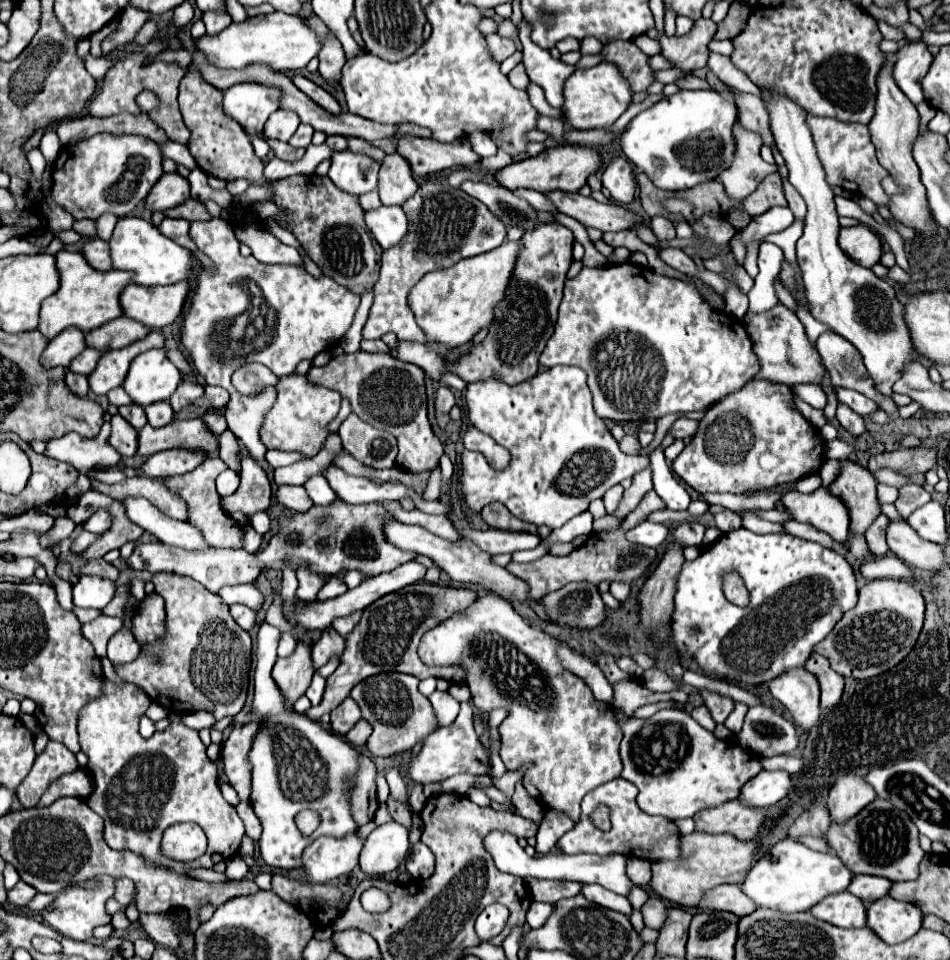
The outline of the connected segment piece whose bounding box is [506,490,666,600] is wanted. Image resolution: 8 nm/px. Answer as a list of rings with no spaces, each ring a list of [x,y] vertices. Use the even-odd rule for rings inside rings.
[[[650,490],[642,502],[624,518],[624,524],[620,530],[614,532],[604,532],[604,534],[592,534],[588,538],[588,542],[580,548],[576,548],[574,552],[570,552],[568,556],[554,556],[554,554],[546,554],[536,562],[530,564],[518,564],[518,562],[510,562],[506,566],[508,572],[512,572],[514,576],[518,576],[520,580],[528,582],[530,590],[534,592],[534,600],[540,600],[542,596],[546,596],[548,592],[560,590],[562,586],[566,586],[568,582],[580,582],[580,580],[588,580],[592,584],[600,584],[602,580],[620,580],[630,584],[632,580],[636,580],[640,574],[644,574],[652,562],[654,562],[654,548],[644,548],[644,546],[634,546],[630,542],[626,542],[624,534],[638,526],[640,522],[646,520],[646,516],[654,510],[662,510],[666,508],[664,502],[660,500],[660,496]]]

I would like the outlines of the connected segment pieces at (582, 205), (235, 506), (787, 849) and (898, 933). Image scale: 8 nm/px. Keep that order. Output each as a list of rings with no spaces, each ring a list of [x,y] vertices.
[[[548,192],[548,200],[556,206],[558,212],[572,216],[586,228],[596,228],[602,232],[618,232],[628,230],[638,218],[636,214],[628,212],[622,206],[616,204],[600,204],[592,196],[586,198],[582,194],[570,194],[570,192]]]
[[[244,456],[241,461],[240,486],[232,496],[222,498],[222,508],[226,512],[240,510],[244,514],[252,514],[258,510],[266,510],[270,506],[270,480],[266,472],[250,458]]]
[[[784,838],[776,846],[772,846],[752,866],[746,882],[742,884],[742,890],[758,906],[790,914],[790,912],[810,910],[826,896],[844,892],[850,886],[852,878],[854,878],[854,874],[844,866],[844,862],[840,862],[840,858],[836,854],[814,852],[800,842],[794,842],[792,838]]]
[[[892,896],[872,902],[866,914],[868,914],[868,926],[886,944],[900,944],[912,938],[922,928],[924,918],[918,906],[894,900]]]

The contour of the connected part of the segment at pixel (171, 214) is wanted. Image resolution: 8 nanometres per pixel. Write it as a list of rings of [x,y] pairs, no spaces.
[[[192,198],[186,200],[184,204],[176,206],[176,208],[164,210],[164,214],[166,214],[168,218],[184,218],[184,220],[188,220],[188,222],[194,222],[194,220],[210,220],[210,214],[208,214],[208,210],[204,208],[204,204],[198,202],[198,200],[192,200]]]

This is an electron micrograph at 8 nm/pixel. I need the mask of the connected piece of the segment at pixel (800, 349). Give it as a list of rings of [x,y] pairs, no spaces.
[[[776,304],[772,310],[762,314],[748,314],[744,316],[744,326],[752,338],[756,356],[760,360],[762,370],[755,378],[766,378],[772,382],[782,382],[786,386],[798,384],[798,382],[812,382],[816,386],[822,386],[826,368],[818,360],[818,350],[810,342],[802,322],[796,318],[794,312],[790,312],[786,306]]]

